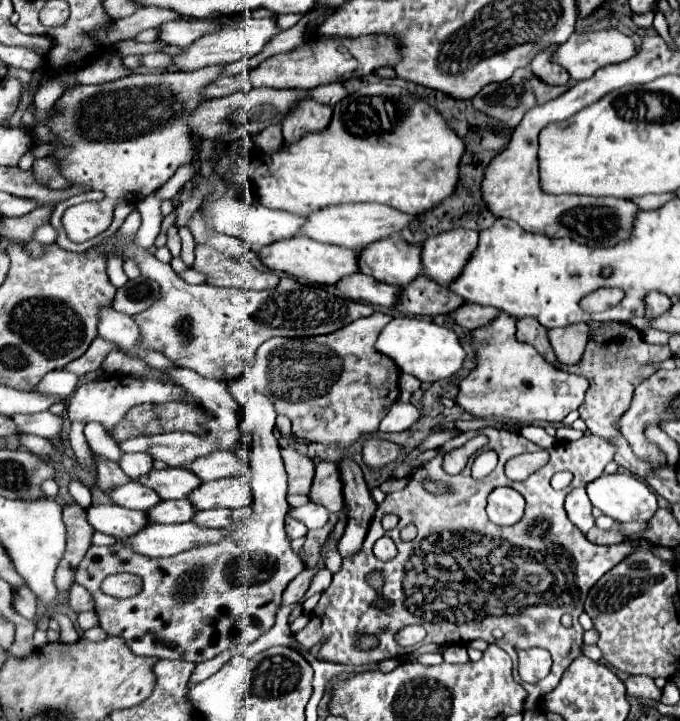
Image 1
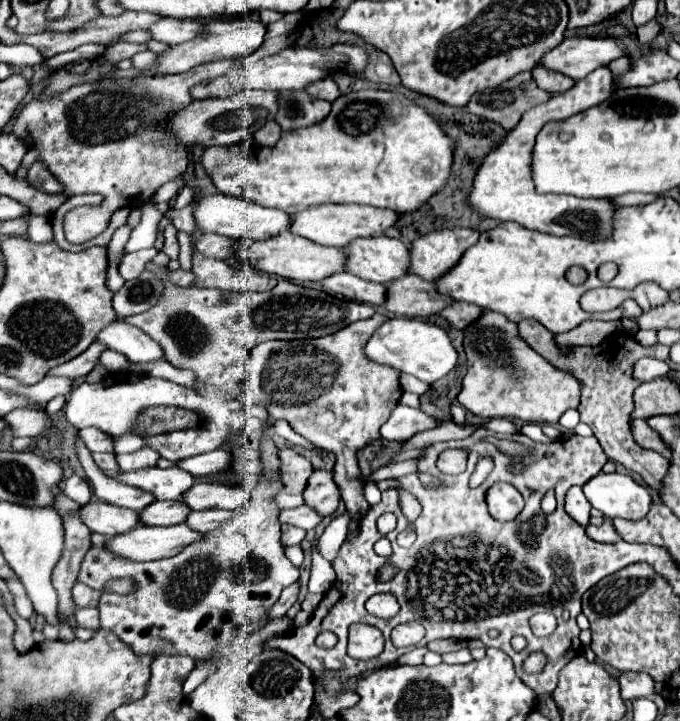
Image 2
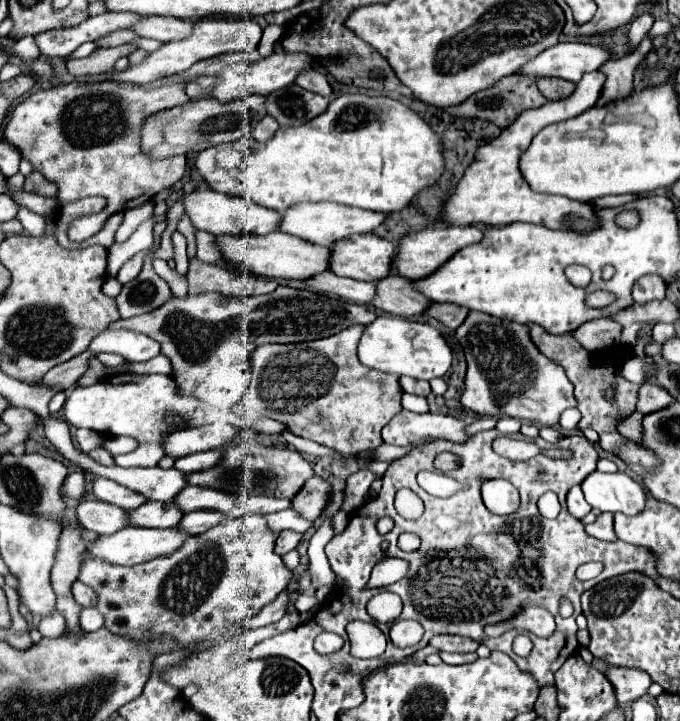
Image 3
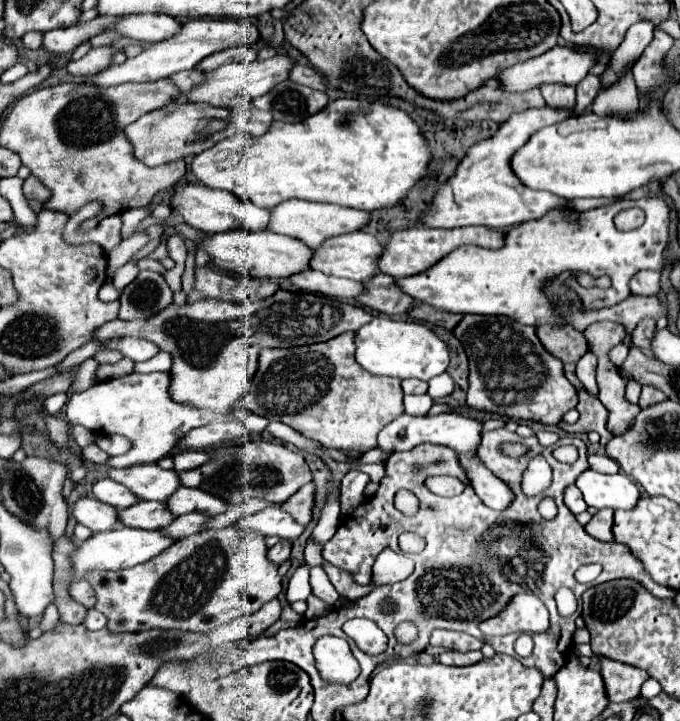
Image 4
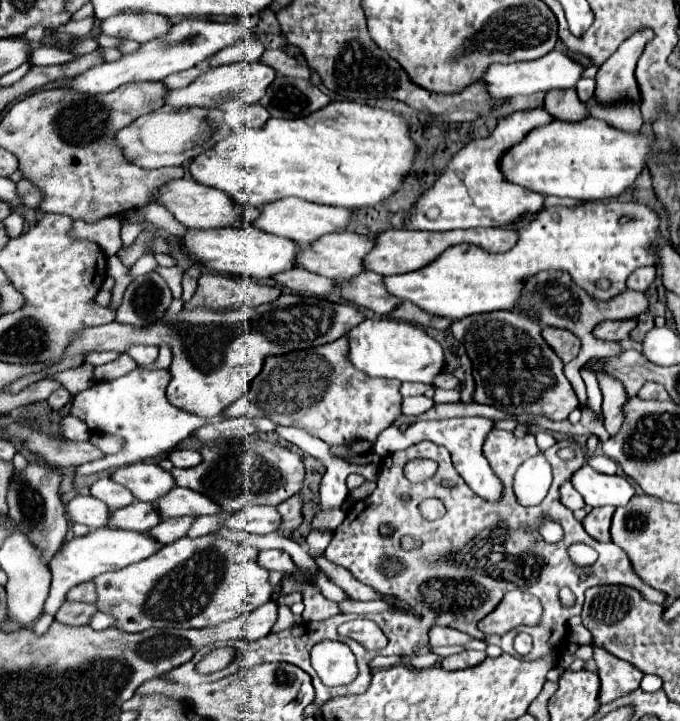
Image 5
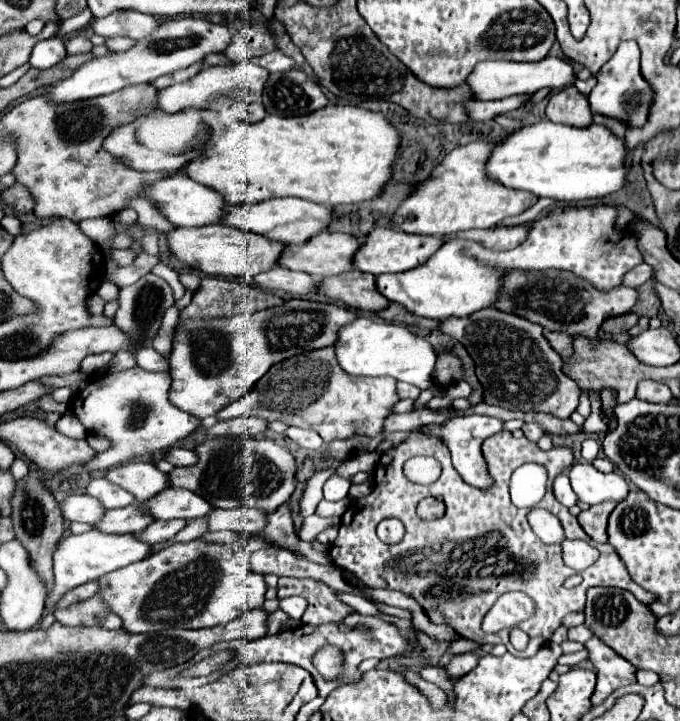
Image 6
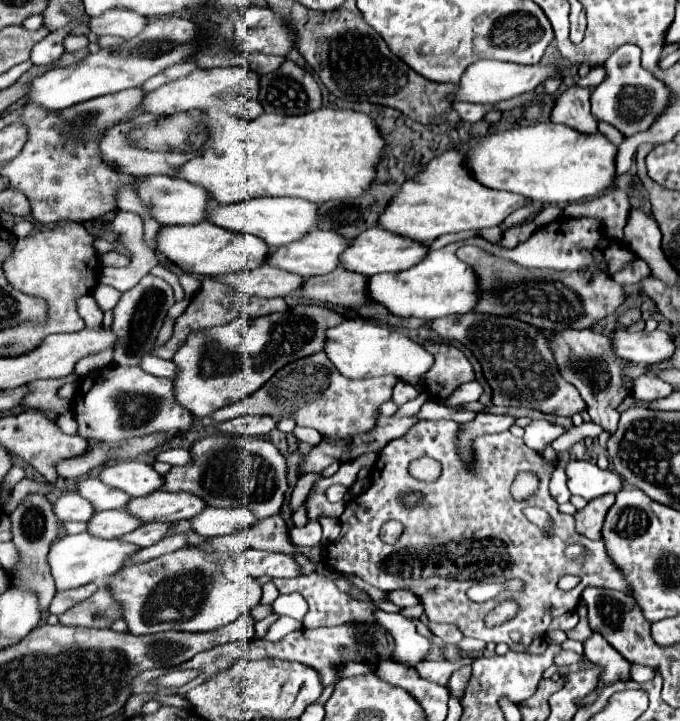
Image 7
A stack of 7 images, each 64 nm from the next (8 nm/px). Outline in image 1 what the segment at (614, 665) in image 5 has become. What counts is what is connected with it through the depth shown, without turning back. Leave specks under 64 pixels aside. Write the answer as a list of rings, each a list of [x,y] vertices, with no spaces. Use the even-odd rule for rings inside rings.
[[[630,676],[624,684],[628,688],[628,696],[650,698],[650,700],[662,698],[662,688],[658,688],[650,676]]]

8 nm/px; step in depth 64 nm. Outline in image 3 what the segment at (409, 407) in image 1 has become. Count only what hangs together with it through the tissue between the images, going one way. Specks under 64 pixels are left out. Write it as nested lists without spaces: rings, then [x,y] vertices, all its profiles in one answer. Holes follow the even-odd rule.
[[[402,408],[382,428],[382,438],[386,444],[396,444],[396,446],[406,446],[424,436],[462,442],[462,440],[468,440],[468,436],[464,434],[464,428],[466,428],[466,422],[460,418],[432,414],[432,412],[416,414],[416,412]]]

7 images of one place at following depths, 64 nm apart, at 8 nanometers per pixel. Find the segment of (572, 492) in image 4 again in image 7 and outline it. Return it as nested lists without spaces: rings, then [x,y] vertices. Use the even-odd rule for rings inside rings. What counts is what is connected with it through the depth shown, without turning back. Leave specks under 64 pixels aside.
[[[569,452],[560,454],[558,465],[556,470],[554,470],[554,474],[552,474],[552,480],[550,480],[550,494],[552,494],[552,498],[554,498],[558,504],[568,502],[570,496],[572,496],[570,490],[568,490],[568,486],[566,486],[568,478],[566,478],[565,466],[573,459],[575,459],[575,457]]]

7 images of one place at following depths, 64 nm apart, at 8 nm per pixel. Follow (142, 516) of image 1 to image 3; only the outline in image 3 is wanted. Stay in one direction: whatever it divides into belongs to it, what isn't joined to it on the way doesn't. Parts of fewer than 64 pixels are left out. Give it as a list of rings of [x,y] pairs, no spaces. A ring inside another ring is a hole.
[[[82,500],[78,506],[78,522],[100,536],[114,534],[130,526],[130,516],[126,510],[100,502],[100,500]]]

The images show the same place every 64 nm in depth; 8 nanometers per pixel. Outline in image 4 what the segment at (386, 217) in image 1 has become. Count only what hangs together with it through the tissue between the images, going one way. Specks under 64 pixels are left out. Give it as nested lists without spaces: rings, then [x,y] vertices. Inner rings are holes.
[[[288,200],[284,204],[278,204],[272,210],[272,220],[268,224],[268,230],[276,234],[288,234],[316,248],[332,236],[340,236],[340,234],[348,234],[348,232],[356,232],[364,228],[370,222],[370,218],[372,218],[370,212],[360,212],[356,208],[344,208],[336,204],[314,204],[314,202],[304,202],[304,200]]]

